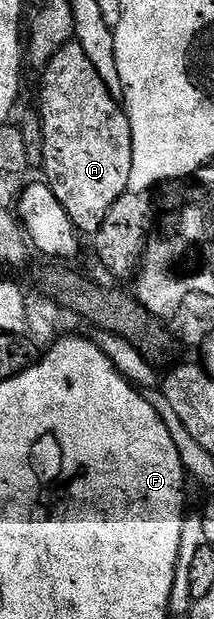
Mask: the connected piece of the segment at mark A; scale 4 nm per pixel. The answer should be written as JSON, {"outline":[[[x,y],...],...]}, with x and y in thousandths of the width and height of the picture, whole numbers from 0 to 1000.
{"outline":[[[360,66],[299,71],[280,86],[224,99],[192,115],[196,176],[187,187],[201,205],[201,263],[192,275],[215,276],[206,294],[262,312],[262,325],[299,331],[299,341],[346,360],[346,368],[388,381],[435,381],[467,372],[523,331],[607,307],[617,286],[617,208],[575,168],[486,137],[449,105],[411,99],[411,86],[374,79]]]}

